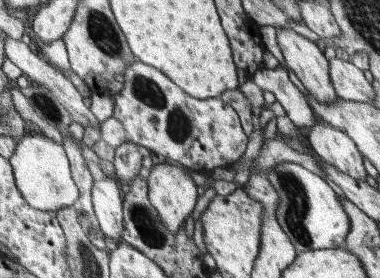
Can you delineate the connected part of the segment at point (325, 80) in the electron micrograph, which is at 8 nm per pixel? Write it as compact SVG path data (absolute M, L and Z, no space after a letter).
M288 26L276 28L278 46L291 69L311 95L321 102L335 102L339 94L330 74L330 62L316 41L308 40Z

